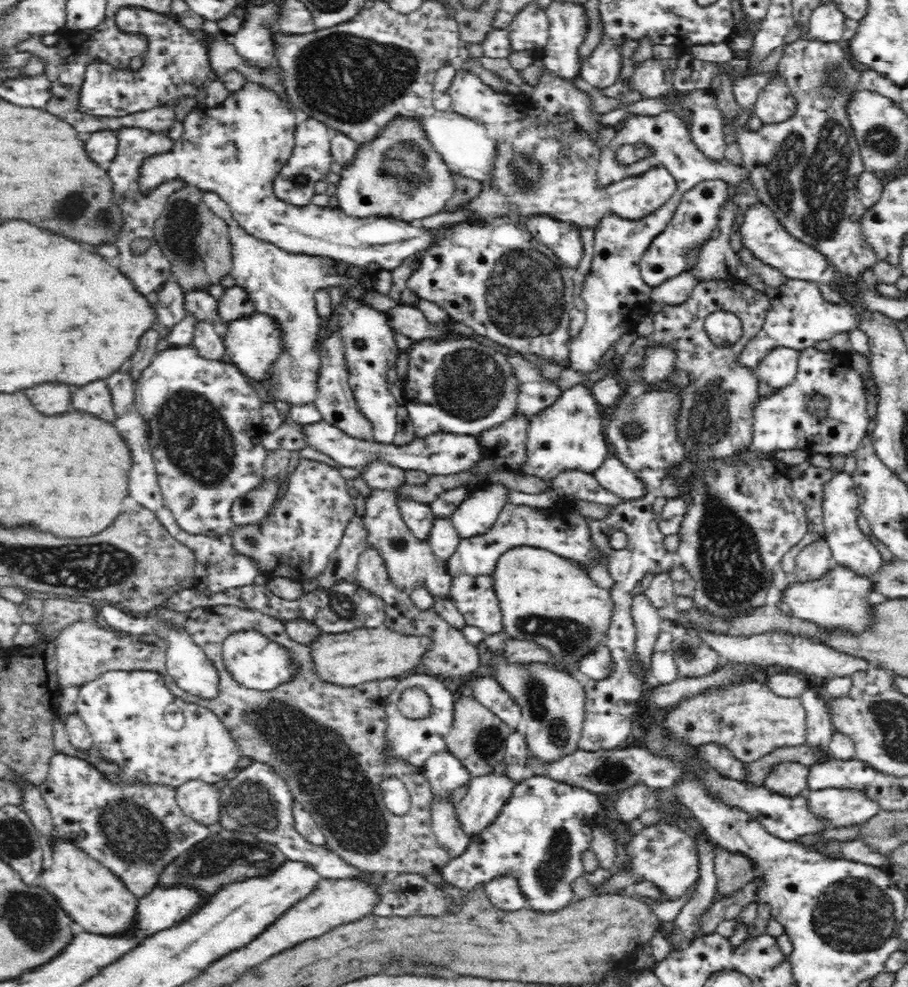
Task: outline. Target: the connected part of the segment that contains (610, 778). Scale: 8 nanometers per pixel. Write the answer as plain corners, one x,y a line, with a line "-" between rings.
642,746
628,747
619,750
599,751
588,753
576,750
572,754
566,754
554,762
543,762
536,756
530,756
526,760
525,768
532,771
532,775
543,775
556,779
562,783
574,787
581,787
588,791
593,791
596,795
604,793
619,793
626,788
644,782
650,786
651,790
670,790
680,778
682,778
682,765
674,765
666,759
652,757
646,748

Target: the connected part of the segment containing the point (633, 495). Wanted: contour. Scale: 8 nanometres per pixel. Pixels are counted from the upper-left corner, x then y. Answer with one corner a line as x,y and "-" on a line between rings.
609,456
604,460
602,466
594,470
592,475
604,490
625,502
640,498
645,493
638,478
627,468
623,468
614,456

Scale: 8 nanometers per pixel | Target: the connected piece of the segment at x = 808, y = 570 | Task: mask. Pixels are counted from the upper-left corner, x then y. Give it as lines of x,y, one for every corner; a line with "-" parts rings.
825,538
808,543
796,556
796,581
820,578
832,570
835,562
832,549

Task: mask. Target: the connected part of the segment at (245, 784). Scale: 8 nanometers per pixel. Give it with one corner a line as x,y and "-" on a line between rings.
253,761
252,764
240,770
239,775
230,780
226,786
225,792
220,798
221,814
220,824
222,828
228,830
241,830
247,832
262,841
268,841
273,844
285,855
288,860
299,860
299,862
306,862
311,866
316,867
316,871
322,875
322,878
346,878
346,877
365,877
365,872
357,870
348,865
338,854
326,849
324,845
315,845
309,843
296,829
293,814
291,811
292,803
294,802
293,795
290,793
289,786
284,779
278,775
269,764

